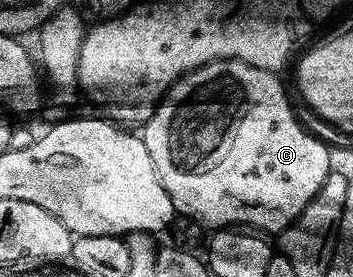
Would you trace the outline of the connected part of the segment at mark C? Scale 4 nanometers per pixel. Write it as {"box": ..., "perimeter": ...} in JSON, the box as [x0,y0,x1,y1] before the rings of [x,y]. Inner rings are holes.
{"box":[141,59,333,233],"perimeter":[[[218,59],[205,64],[204,67],[199,67],[196,71],[182,75],[171,86],[171,90],[159,100],[151,118],[142,128],[141,138],[149,149],[149,157],[153,157],[157,177],[161,177],[161,185],[165,189],[165,193],[169,193],[169,201],[173,201],[175,210],[180,216],[188,215],[189,218],[196,219],[199,223],[208,223],[211,229],[227,229],[232,225],[246,225],[248,228],[258,229],[263,233],[268,233],[267,231],[281,233],[290,223],[295,222],[296,217],[305,209],[305,205],[309,205],[309,201],[321,189],[321,185],[333,170],[331,151],[317,136],[310,135],[299,124],[299,119],[295,116],[290,101],[287,100],[287,91],[283,88],[283,83],[279,78],[280,76],[274,71],[257,69],[253,65],[242,63],[236,59]]]}

